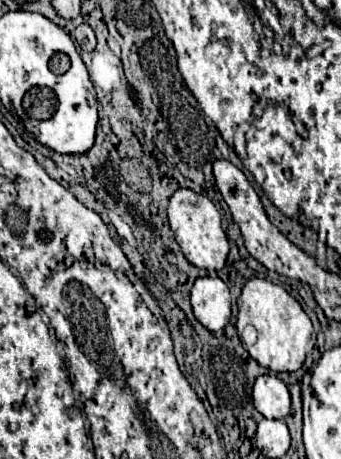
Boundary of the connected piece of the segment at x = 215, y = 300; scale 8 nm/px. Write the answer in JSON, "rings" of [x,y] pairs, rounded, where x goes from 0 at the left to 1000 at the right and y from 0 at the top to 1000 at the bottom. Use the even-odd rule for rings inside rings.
{"rings":[[[639,601],[581,606],[563,623],[563,675],[610,719],[651,719],[674,697],[674,632]]]}

